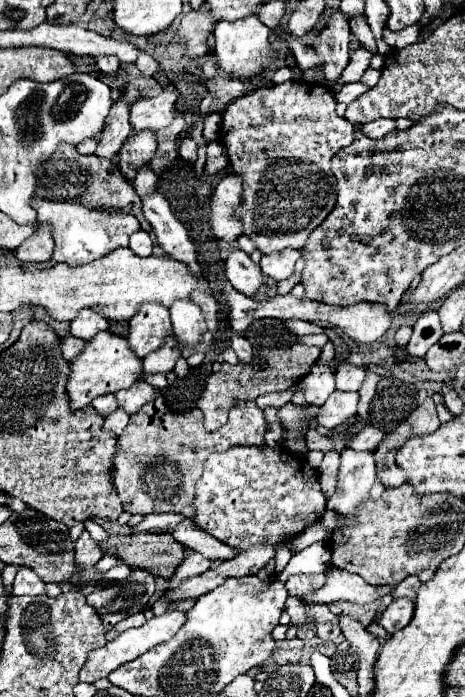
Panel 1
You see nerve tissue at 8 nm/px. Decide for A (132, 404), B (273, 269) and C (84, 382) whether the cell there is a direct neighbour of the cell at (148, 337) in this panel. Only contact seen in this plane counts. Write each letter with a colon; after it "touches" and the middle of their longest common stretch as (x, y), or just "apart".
A: apart
B: apart
C: touches (133, 349)

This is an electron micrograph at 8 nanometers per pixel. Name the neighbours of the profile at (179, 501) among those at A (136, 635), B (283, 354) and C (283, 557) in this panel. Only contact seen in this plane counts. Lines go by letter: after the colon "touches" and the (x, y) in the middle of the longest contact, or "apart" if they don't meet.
A: apart
B: touches (227, 416)
C: apart

